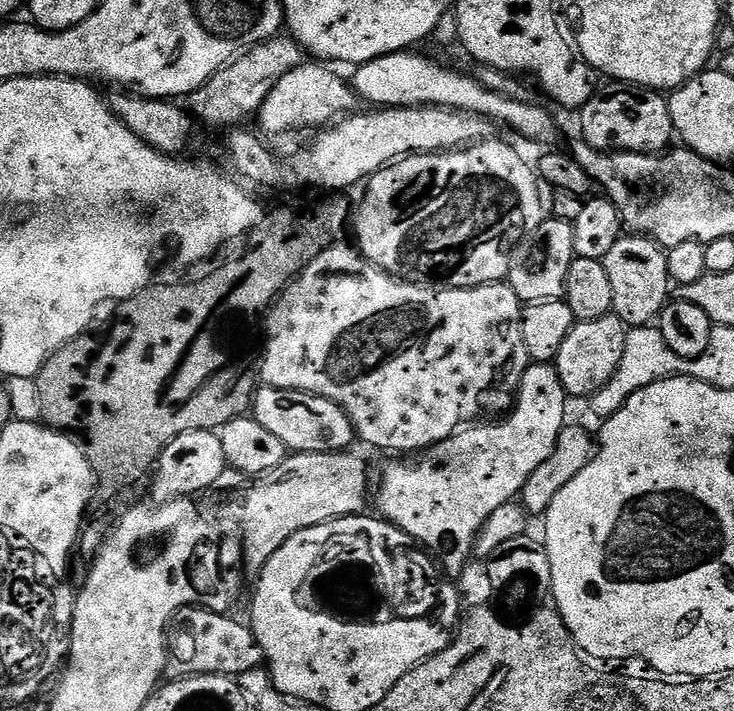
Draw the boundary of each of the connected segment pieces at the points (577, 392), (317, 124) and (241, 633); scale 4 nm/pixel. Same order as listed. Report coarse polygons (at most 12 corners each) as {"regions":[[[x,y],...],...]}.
{"regions":[[[615,314],[572,327],[554,361],[569,397],[614,378],[628,325]],[[320,62],[280,78],[259,131],[320,130],[358,104],[351,83]],[[189,606],[171,675],[240,677],[261,667],[251,627]]]}

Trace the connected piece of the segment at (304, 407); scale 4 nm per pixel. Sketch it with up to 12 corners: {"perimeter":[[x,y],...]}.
{"perimeter":[[260,386],[251,415],[289,453],[357,439],[330,398]]}

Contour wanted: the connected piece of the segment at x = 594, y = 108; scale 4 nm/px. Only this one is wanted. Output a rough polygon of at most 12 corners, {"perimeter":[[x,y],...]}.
{"perimeter":[[612,82],[579,109],[600,152],[663,153],[667,99]]}

